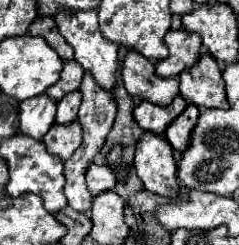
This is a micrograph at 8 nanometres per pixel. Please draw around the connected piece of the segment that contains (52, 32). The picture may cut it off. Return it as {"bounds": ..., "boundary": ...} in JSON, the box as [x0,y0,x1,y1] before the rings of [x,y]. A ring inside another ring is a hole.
{"bounds":[29,17,73,61],"boundary":[[[37,17],[29,31],[29,35],[37,35],[37,37],[43,37],[55,51],[57,55],[63,59],[63,61],[69,61],[73,59],[73,49],[69,47],[69,43],[65,41],[65,37],[59,33],[59,29],[55,27],[55,21],[53,17]]]}

